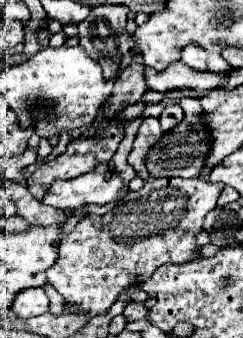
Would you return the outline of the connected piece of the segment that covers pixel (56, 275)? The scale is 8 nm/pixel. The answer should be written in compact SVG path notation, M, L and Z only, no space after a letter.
M201 177L197 179L147 179L143 189L129 191L113 209L101 215L101 227L97 229L89 217L81 219L73 233L69 233L59 245L59 261L55 261L53 269L47 271L49 283L65 297L67 303L77 305L91 315L105 313L111 303L117 299L121 289L129 285L139 285L149 279L157 267L165 263L181 265L187 261L201 259L199 245L195 241L197 233L203 229L205 215L215 209L217 199L223 191L223 183L211 183Z

